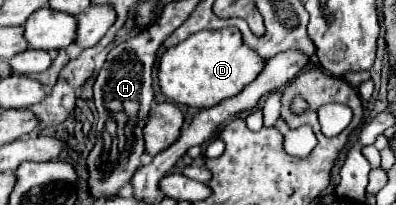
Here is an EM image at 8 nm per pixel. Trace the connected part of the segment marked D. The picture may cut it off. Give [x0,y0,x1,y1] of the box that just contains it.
[157,27,265,109]

